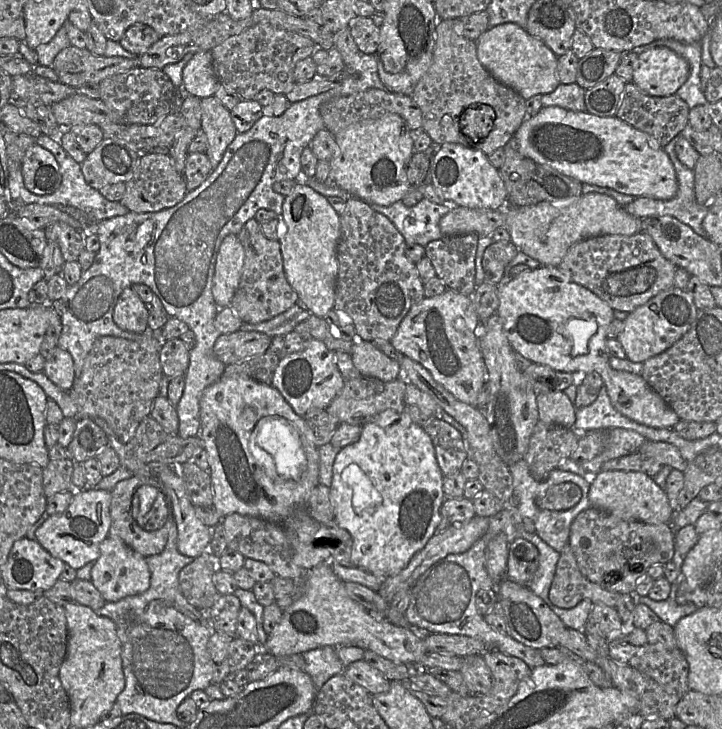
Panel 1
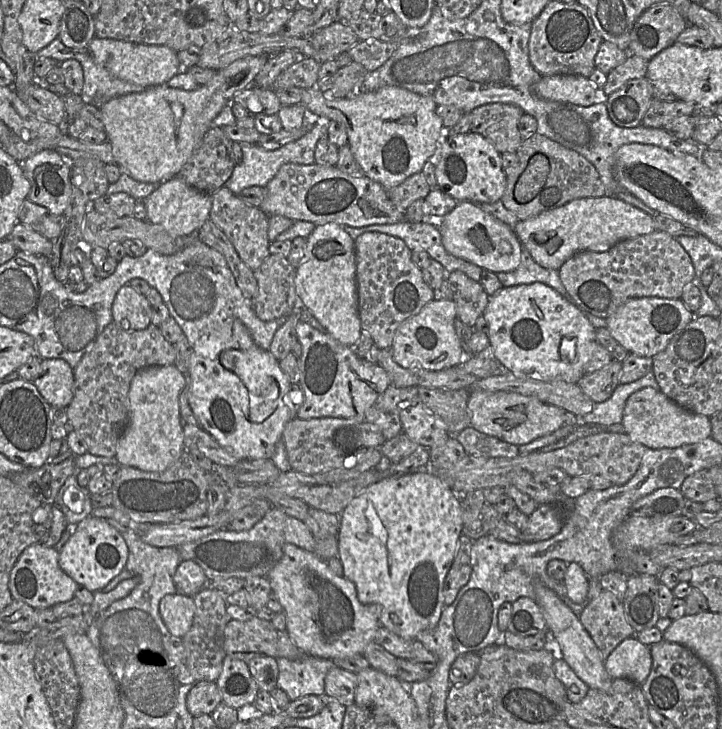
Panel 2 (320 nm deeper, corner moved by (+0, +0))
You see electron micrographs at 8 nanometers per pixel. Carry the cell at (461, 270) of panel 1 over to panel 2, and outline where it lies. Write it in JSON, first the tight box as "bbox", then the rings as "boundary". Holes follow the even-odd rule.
{"bbox":[446,271,490,327],"boundary":[[[461,271],[447,273],[446,278],[453,294],[457,317],[466,325],[474,327],[479,316],[484,313],[490,296],[480,282]]]}

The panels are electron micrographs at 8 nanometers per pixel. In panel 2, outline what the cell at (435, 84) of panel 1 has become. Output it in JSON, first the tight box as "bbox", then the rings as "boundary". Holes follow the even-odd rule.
{"bbox":[469,103,524,153],"boundary":[[[490,103],[481,105],[469,112],[471,132],[481,134],[500,153],[515,153],[522,137],[518,122],[524,114],[513,104]]]}

